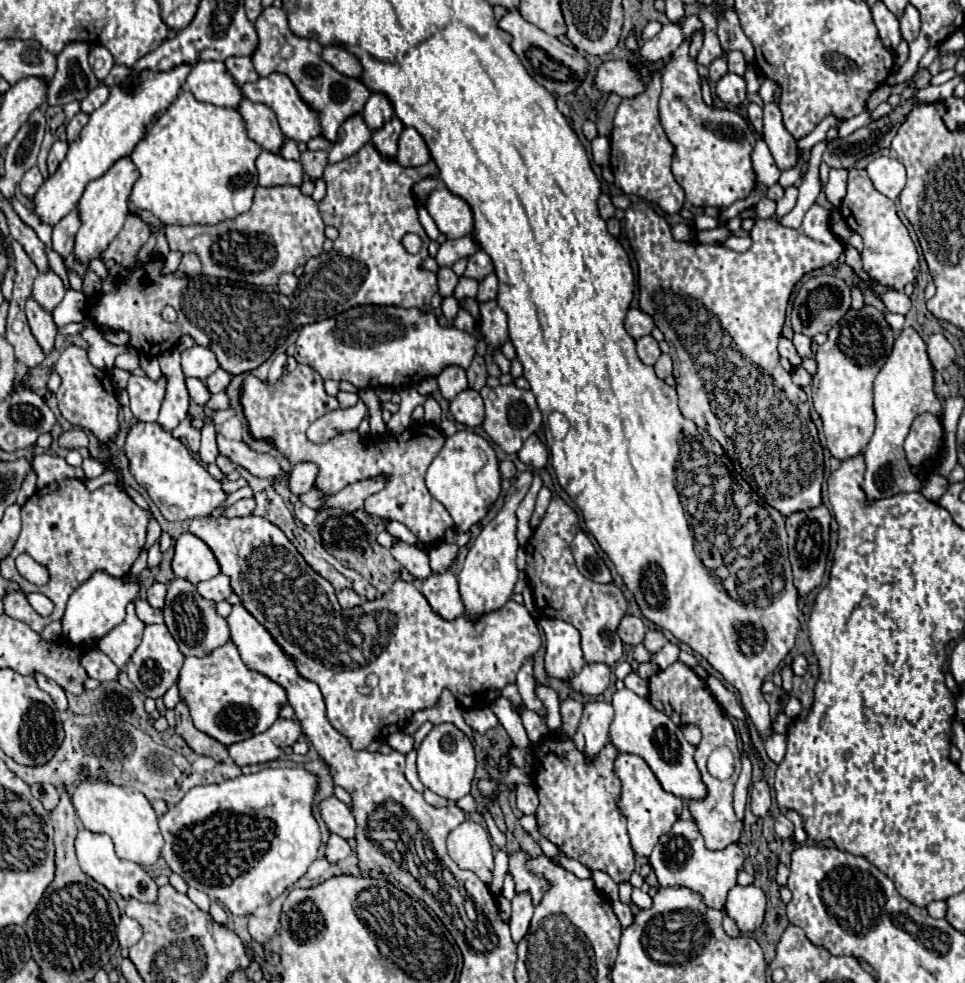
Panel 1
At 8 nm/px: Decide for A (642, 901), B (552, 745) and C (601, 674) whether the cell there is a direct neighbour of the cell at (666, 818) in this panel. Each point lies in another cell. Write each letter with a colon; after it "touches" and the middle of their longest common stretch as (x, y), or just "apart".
A: apart
B: touches (618, 807)
C: apart

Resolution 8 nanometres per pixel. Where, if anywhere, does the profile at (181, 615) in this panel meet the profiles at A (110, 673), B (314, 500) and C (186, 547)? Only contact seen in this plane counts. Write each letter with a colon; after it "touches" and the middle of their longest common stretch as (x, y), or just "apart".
A: apart
B: apart
C: touches (186, 579)

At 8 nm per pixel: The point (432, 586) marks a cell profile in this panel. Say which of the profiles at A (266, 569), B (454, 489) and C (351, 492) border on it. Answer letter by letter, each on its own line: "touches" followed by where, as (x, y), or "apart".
A: touches (434, 610)
B: apart
C: apart

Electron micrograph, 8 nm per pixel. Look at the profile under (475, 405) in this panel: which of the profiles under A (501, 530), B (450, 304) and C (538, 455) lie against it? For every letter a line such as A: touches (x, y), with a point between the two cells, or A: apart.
A: apart
B: apart
C: apart

